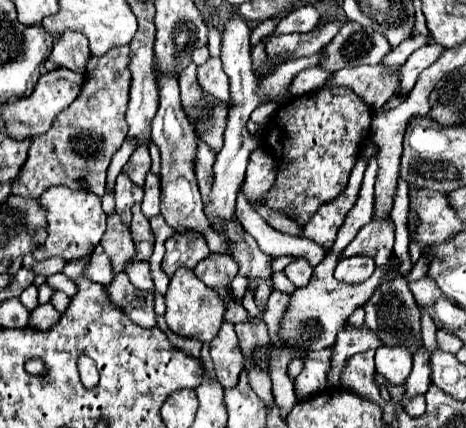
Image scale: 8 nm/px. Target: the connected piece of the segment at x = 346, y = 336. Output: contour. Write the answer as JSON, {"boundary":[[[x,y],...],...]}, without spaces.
{"boundary":[[[366,326],[362,330],[356,328],[341,328],[337,342],[339,345],[332,347],[332,358],[330,358],[330,370],[328,370],[328,382],[332,384],[332,388],[340,386],[340,376],[342,376],[342,368],[346,366],[346,360],[350,356],[354,356],[356,352],[364,352],[370,348],[378,348],[382,344],[378,344],[376,336],[370,336],[370,332],[366,332]]]}

